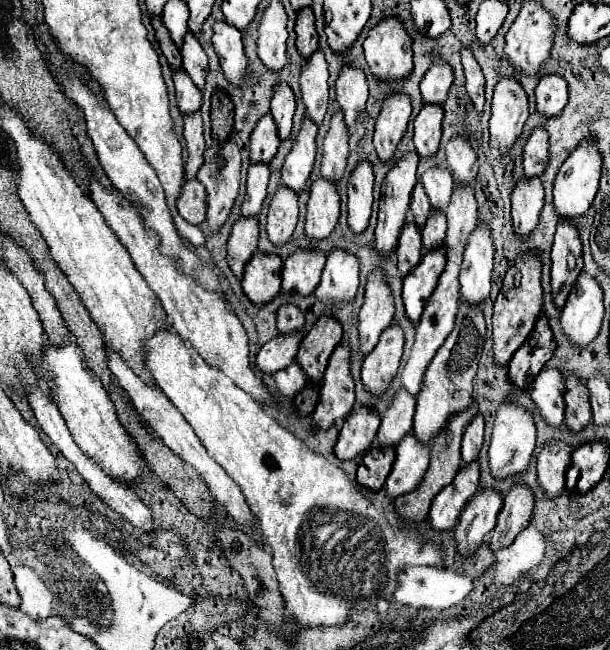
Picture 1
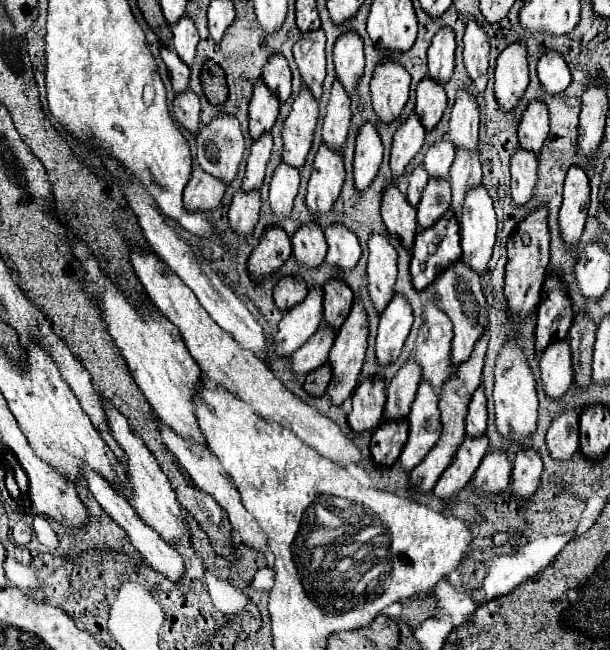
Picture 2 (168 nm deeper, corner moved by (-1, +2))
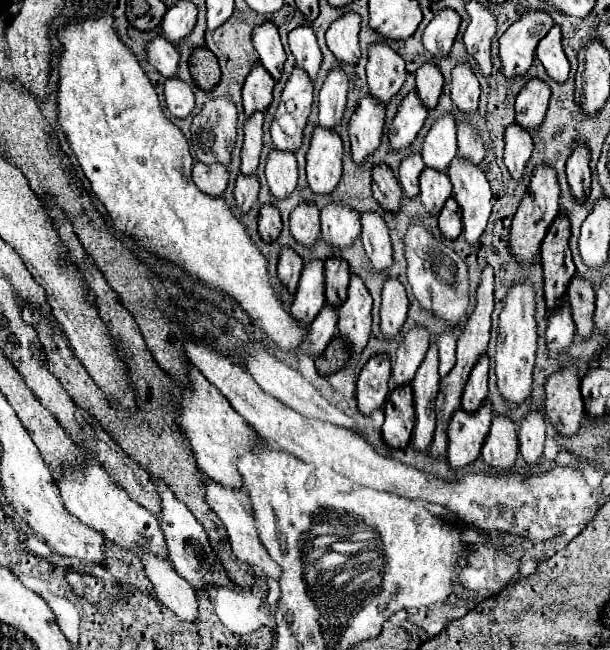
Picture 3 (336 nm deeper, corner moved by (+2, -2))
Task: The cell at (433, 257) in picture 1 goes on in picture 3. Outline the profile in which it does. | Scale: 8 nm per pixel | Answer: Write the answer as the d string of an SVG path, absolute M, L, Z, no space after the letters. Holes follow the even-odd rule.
M449 198L443 206L443 210L439 212L439 228L441 228L443 236L451 238L451 240L455 240L461 234L463 222L461 222L459 204L455 202L455 198Z

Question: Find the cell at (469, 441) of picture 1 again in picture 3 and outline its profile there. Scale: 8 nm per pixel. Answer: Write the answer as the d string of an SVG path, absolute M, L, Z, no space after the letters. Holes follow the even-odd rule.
M483 354L475 362L475 368L471 370L471 376L467 378L467 384L463 388L461 408L465 412L475 412L487 398L487 372L489 372L489 356Z

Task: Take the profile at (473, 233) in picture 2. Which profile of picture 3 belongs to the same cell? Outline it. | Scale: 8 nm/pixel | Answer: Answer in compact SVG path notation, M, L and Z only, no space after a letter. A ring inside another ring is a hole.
M455 156L447 168L447 176L453 184L453 198L463 210L463 236L467 242L477 244L491 214L491 188L485 172Z

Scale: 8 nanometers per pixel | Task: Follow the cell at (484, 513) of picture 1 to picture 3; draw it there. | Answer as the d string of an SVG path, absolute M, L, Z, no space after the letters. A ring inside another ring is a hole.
M503 414L493 416L489 434L481 448L481 458L495 470L503 472L515 464L517 452L519 452L519 440L513 420Z

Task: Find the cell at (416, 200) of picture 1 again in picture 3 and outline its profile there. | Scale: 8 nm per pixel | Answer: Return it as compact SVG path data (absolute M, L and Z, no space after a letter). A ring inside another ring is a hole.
M419 152L405 156L399 166L399 184L409 198L419 194L419 174L423 172L423 168L425 168L425 164L423 164Z

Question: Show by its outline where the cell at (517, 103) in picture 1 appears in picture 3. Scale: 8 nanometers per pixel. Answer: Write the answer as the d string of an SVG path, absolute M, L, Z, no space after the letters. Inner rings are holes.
M525 10L517 22L513 22L507 32L499 38L499 54L503 64L503 74L507 78L525 74L535 58L535 48L541 38L555 26L553 18L541 10Z

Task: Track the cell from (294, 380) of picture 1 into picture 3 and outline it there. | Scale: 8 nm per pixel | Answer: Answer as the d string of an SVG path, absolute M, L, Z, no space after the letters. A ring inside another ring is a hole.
M325 304L325 308L321 308L317 318L311 322L311 330L301 344L301 352L307 352L311 356L321 354L335 334L337 334L337 308Z

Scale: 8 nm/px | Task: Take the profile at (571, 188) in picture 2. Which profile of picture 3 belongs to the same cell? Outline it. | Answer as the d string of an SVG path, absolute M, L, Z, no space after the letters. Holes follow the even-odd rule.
M579 142L573 148L573 154L567 160L567 180L571 186L571 192L577 200L585 200L591 186L591 168L589 168L589 148L587 144Z

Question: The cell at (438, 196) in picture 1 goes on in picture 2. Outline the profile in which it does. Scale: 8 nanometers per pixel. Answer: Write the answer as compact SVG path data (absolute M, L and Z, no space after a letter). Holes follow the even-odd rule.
M448 138L434 144L426 152L426 158L424 158L424 168L426 168L428 176L436 178L436 180L446 180L454 156L456 156L456 150Z

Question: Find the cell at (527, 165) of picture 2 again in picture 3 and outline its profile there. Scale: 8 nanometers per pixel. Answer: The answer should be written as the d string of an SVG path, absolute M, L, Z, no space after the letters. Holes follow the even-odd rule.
M511 124L505 130L505 160L503 162L515 180L521 178L525 170L525 162L529 160L531 152L533 152L531 134L525 128Z

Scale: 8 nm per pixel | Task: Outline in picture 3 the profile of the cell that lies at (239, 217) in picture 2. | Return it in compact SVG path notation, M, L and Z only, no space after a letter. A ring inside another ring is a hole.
M239 172L237 176L237 182L235 182L235 200L237 200L237 206L243 210L243 212L249 212L249 208L255 204L257 200L257 194L259 194L259 180L255 174L251 176L243 176Z

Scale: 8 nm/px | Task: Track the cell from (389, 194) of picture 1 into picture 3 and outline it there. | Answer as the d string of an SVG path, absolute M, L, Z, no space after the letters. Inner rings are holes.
M411 90L399 104L395 120L389 130L389 140L393 150L407 148L419 134L423 122L427 118L427 108L421 104L415 90Z

